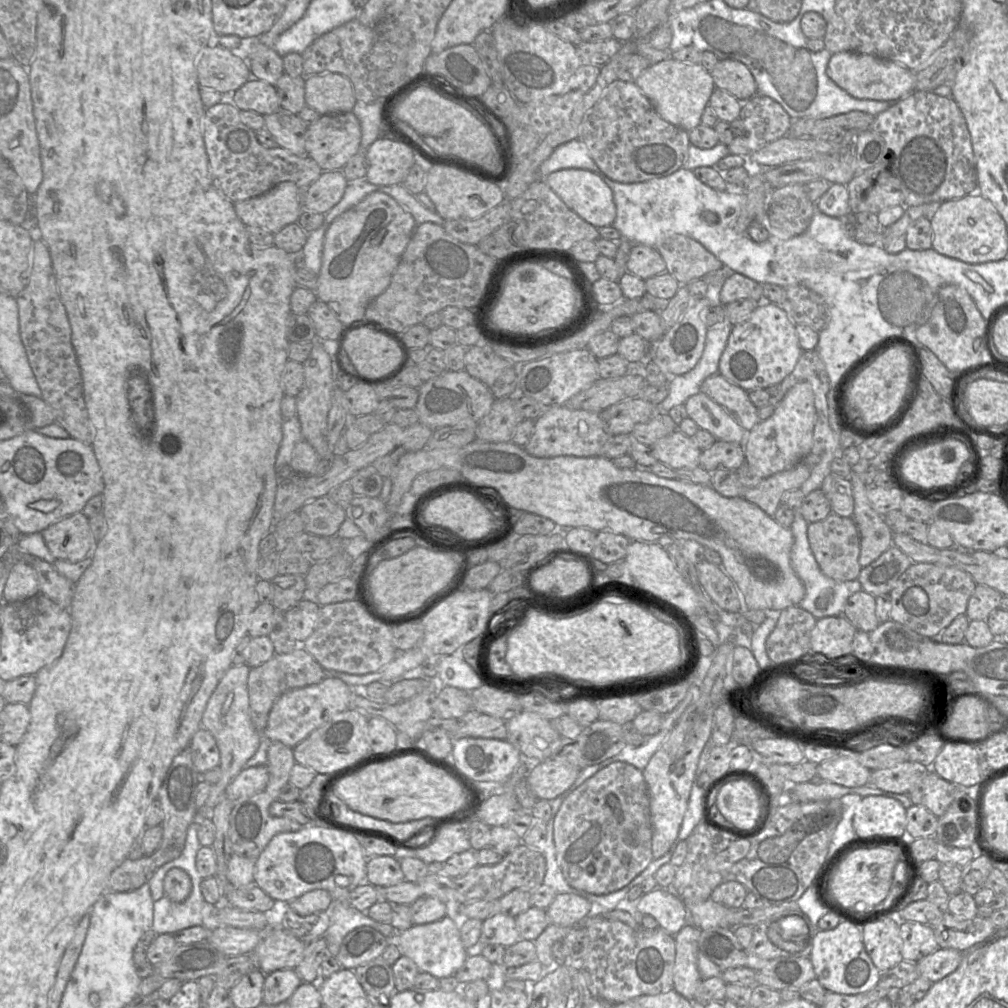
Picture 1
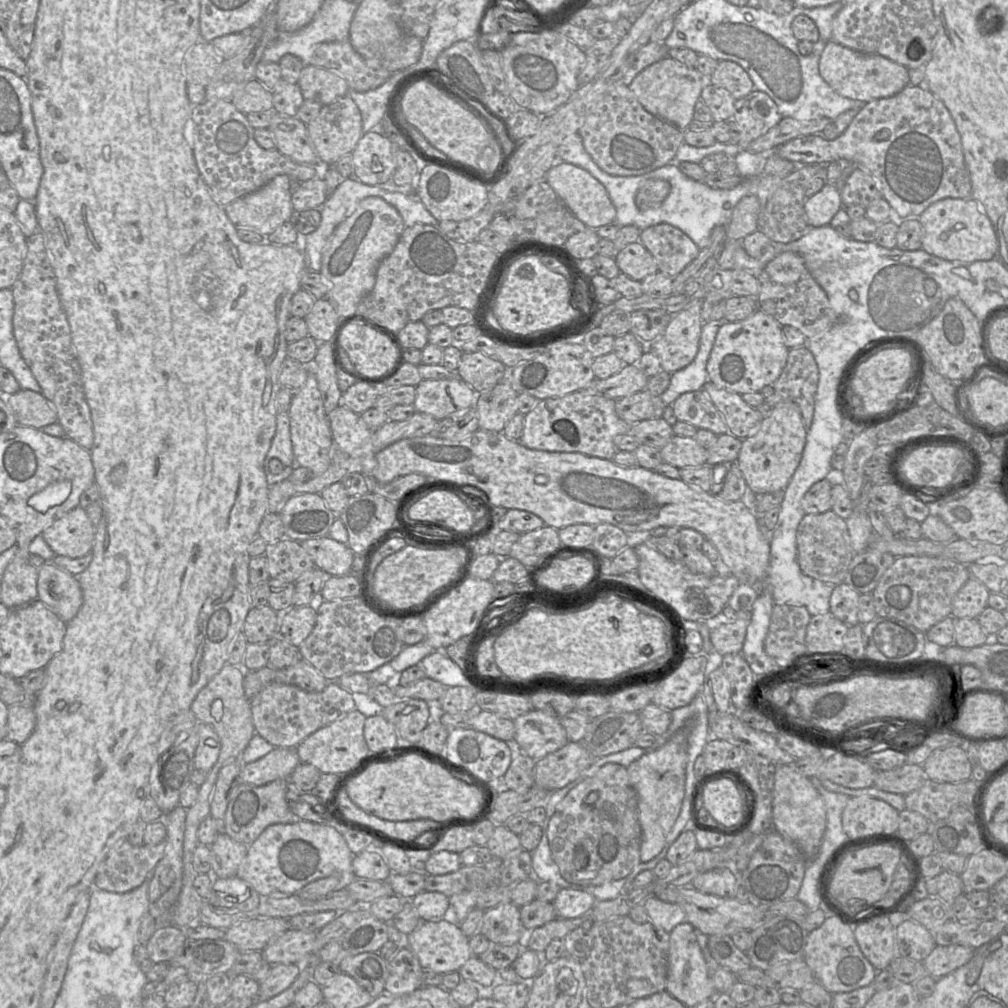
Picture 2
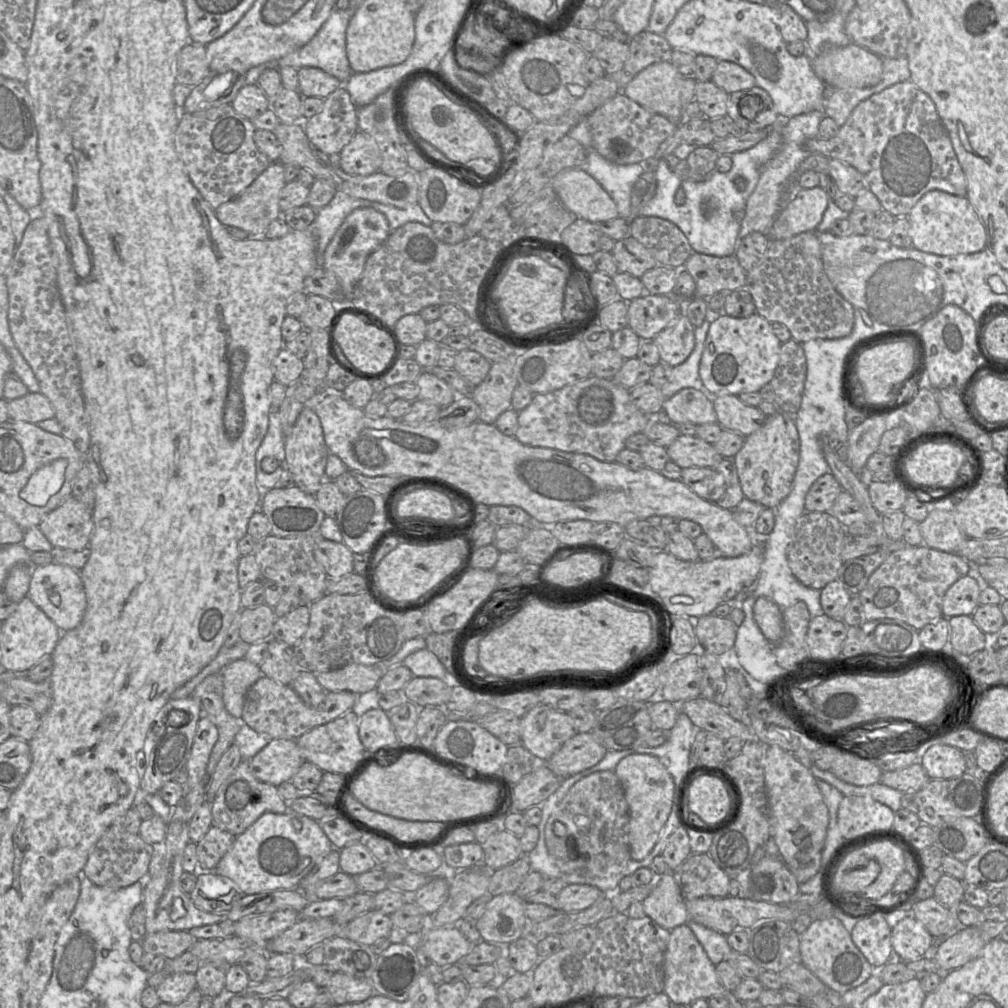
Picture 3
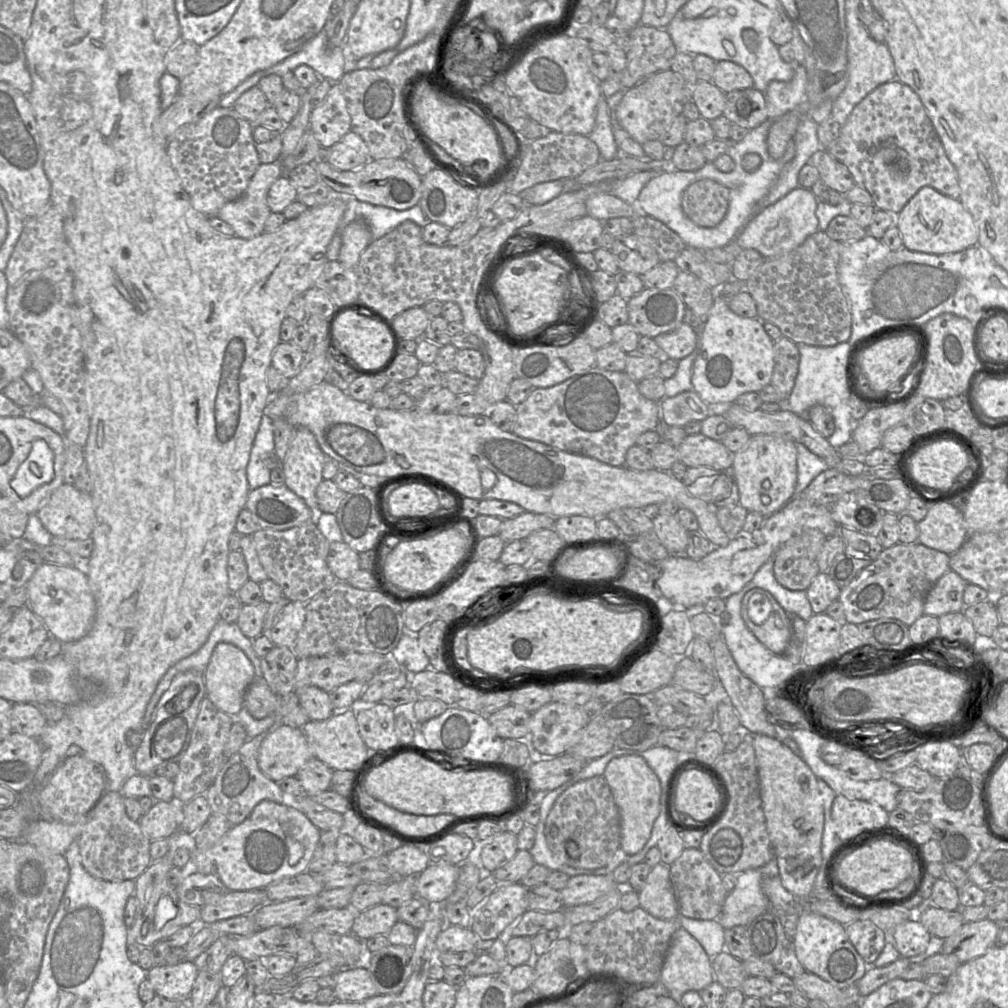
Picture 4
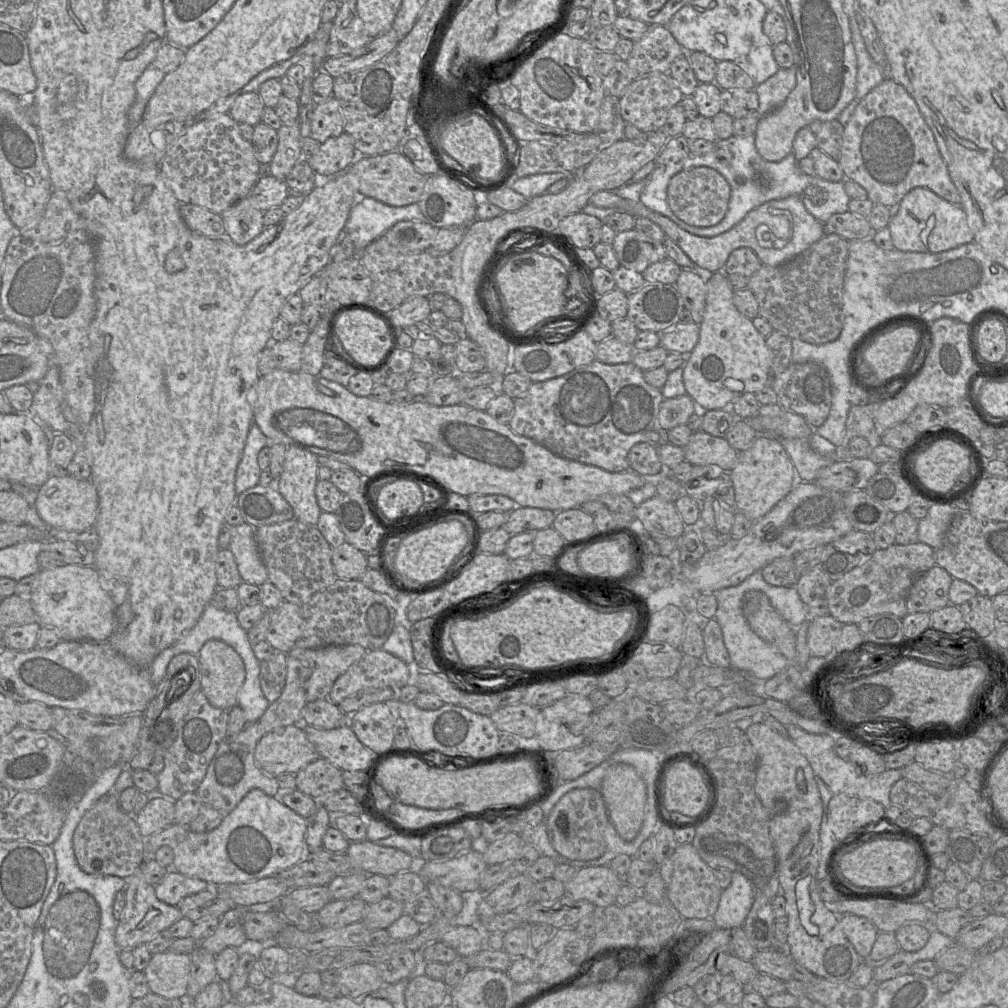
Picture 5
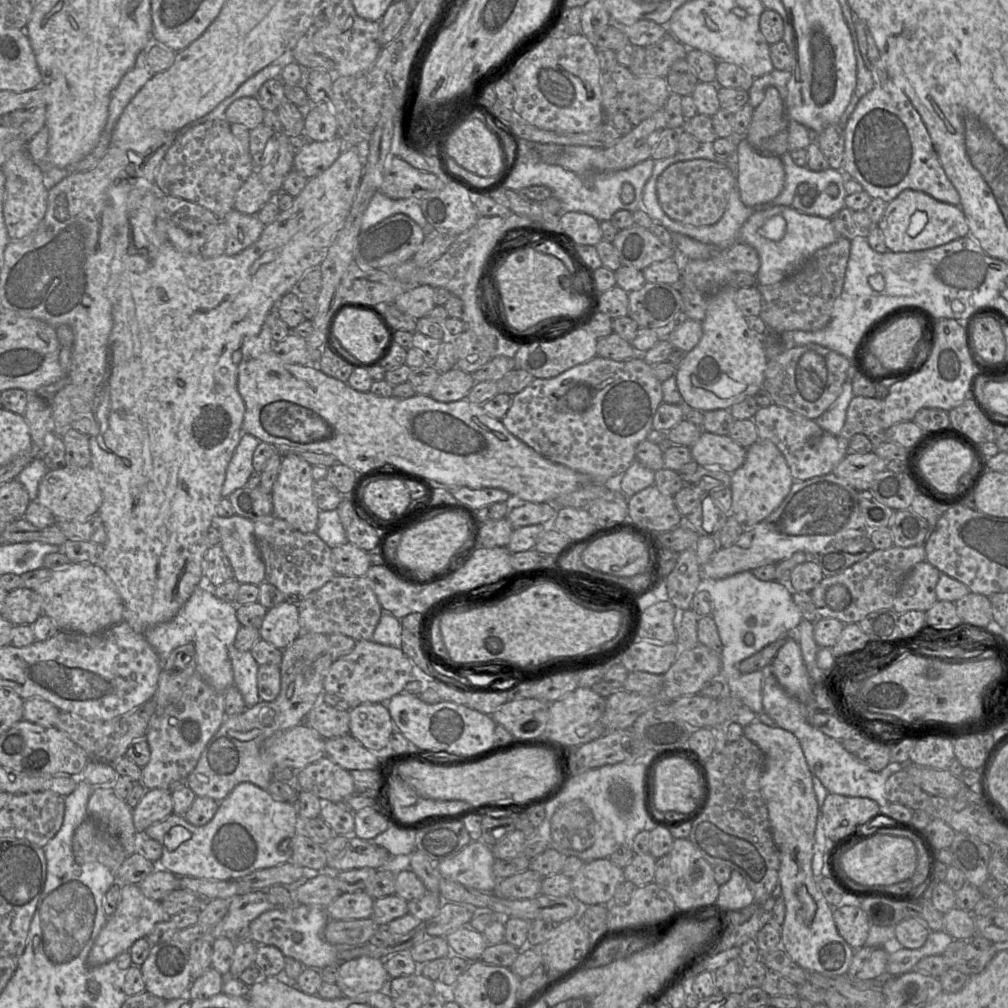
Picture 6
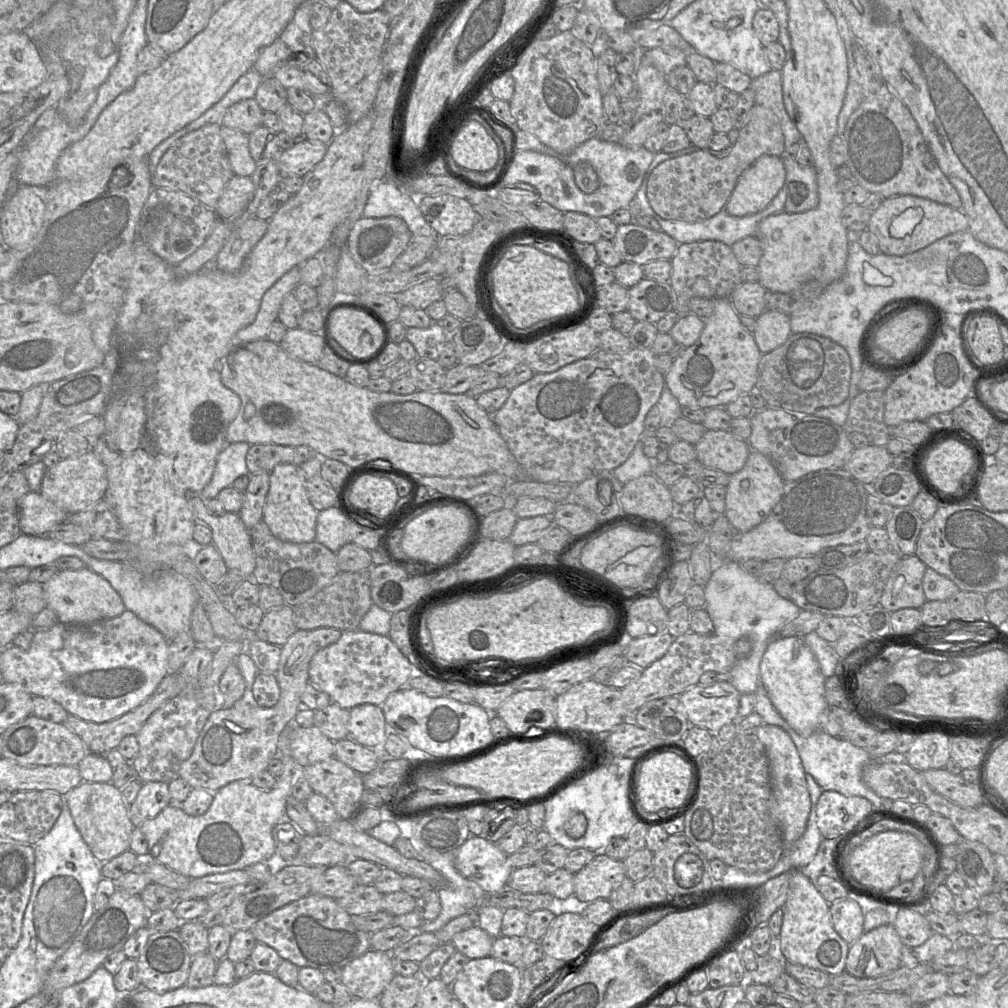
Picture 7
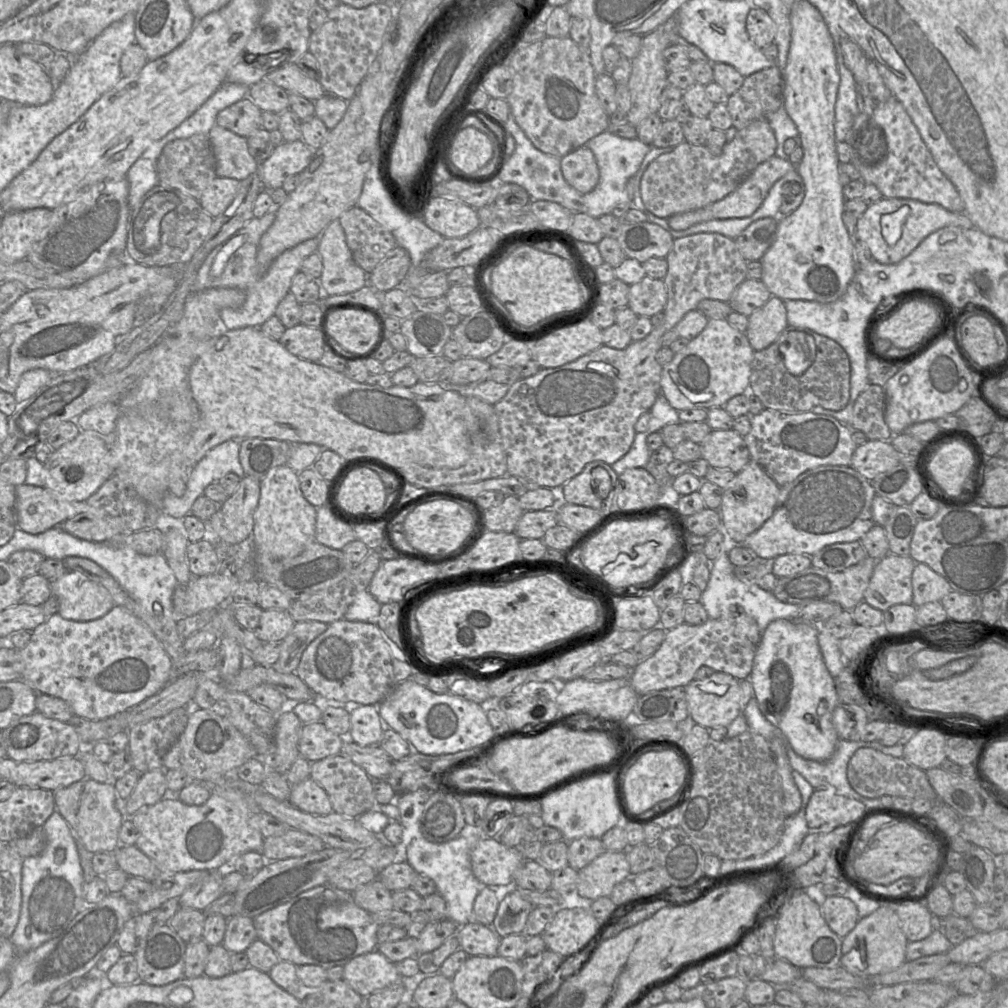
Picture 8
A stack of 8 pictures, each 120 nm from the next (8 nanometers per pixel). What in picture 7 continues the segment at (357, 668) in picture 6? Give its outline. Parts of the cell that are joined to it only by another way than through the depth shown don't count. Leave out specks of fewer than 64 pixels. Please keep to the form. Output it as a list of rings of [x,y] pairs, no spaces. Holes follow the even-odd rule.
[[[360,629],[341,632],[340,638],[335,643],[314,654],[309,665],[310,683],[320,691],[327,693],[333,703],[347,710],[362,704],[381,706],[391,693],[407,686],[407,682],[411,678],[412,665],[389,636]]]

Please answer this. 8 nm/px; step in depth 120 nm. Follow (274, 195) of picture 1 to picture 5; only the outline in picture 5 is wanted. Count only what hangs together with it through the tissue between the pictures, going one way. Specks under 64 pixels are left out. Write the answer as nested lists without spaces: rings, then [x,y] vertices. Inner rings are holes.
[[[249,195],[220,214],[225,224],[225,237],[236,245],[245,245],[265,228],[264,212],[251,205]]]

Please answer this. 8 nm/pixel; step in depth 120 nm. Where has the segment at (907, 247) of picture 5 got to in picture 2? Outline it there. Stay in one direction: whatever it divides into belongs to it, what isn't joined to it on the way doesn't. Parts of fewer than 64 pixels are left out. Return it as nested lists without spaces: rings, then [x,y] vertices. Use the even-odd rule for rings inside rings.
[[[944,198],[932,203],[918,218],[923,228],[922,249],[949,261],[973,262],[998,257],[994,227],[980,204],[970,198]]]

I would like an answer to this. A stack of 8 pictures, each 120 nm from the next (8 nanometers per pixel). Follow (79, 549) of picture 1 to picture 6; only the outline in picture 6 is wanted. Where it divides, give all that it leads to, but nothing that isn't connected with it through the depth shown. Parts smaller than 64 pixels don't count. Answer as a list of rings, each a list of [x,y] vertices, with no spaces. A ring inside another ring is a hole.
[[[90,465],[82,468],[64,467],[48,470],[39,483],[37,501],[50,510],[57,520],[84,522],[98,514],[102,504],[99,477]]]

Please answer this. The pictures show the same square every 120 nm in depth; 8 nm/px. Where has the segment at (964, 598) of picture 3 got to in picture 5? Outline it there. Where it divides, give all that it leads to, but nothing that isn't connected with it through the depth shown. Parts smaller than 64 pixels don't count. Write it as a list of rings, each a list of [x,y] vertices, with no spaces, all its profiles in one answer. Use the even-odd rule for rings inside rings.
[[[934,565],[911,586],[907,598],[908,613],[933,612],[949,602],[949,589],[953,577],[941,566]]]

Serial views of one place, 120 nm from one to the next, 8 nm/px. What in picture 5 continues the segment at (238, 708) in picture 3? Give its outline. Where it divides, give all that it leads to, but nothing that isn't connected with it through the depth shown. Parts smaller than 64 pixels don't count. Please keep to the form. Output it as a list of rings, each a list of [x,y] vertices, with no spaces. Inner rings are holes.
[[[222,640],[206,641],[198,653],[201,689],[216,708],[229,710],[237,705],[238,691],[245,679],[240,655]]]

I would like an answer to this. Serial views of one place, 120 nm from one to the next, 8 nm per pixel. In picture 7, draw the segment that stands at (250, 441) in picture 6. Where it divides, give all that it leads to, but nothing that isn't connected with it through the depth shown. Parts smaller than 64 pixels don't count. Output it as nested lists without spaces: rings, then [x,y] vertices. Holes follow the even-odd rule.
[[[235,442],[227,444],[219,453],[213,476],[200,493],[204,500],[218,498],[223,488],[232,486],[235,479],[248,474],[246,456],[249,448],[247,442]]]

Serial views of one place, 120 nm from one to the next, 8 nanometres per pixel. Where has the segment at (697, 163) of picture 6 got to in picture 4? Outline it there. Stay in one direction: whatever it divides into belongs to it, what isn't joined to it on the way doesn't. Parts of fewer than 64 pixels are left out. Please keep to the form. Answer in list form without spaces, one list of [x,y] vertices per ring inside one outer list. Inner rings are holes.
[[[712,179],[689,185],[682,194],[685,215],[696,225],[713,228],[721,223],[729,207],[729,189]]]

